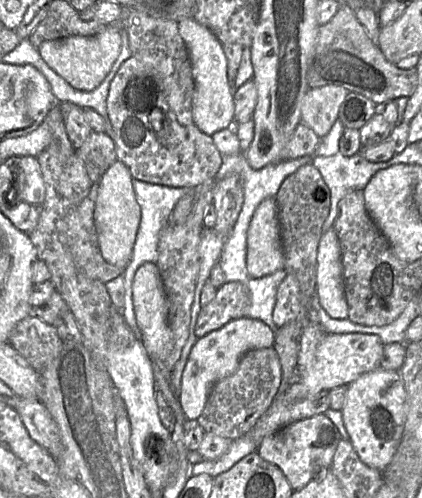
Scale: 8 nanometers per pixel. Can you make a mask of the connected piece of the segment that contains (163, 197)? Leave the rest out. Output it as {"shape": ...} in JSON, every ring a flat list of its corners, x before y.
{"shape":[[133,179,133,188,136,196,136,200,141,208,141,220,138,228,138,232,135,239,135,244,132,251,132,257,128,262,124,276,125,286,125,305,122,309,124,319,132,332,135,334,138,340,142,340,142,334,136,321,136,315,133,305,132,297,132,285,135,273,137,269,145,262,157,263,158,260,158,244,159,234,161,229,169,222,169,216,174,210,179,199,189,190,191,187,173,187,166,185,153,184,138,179]]}

